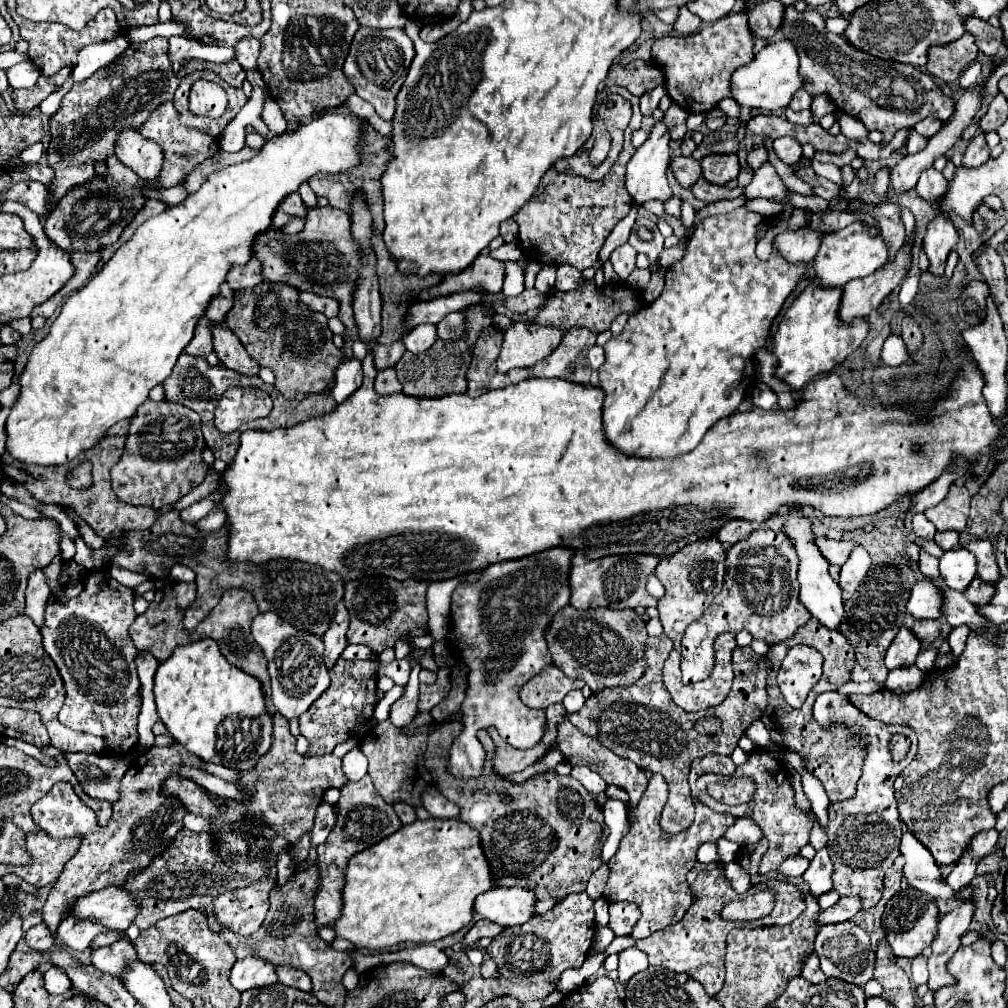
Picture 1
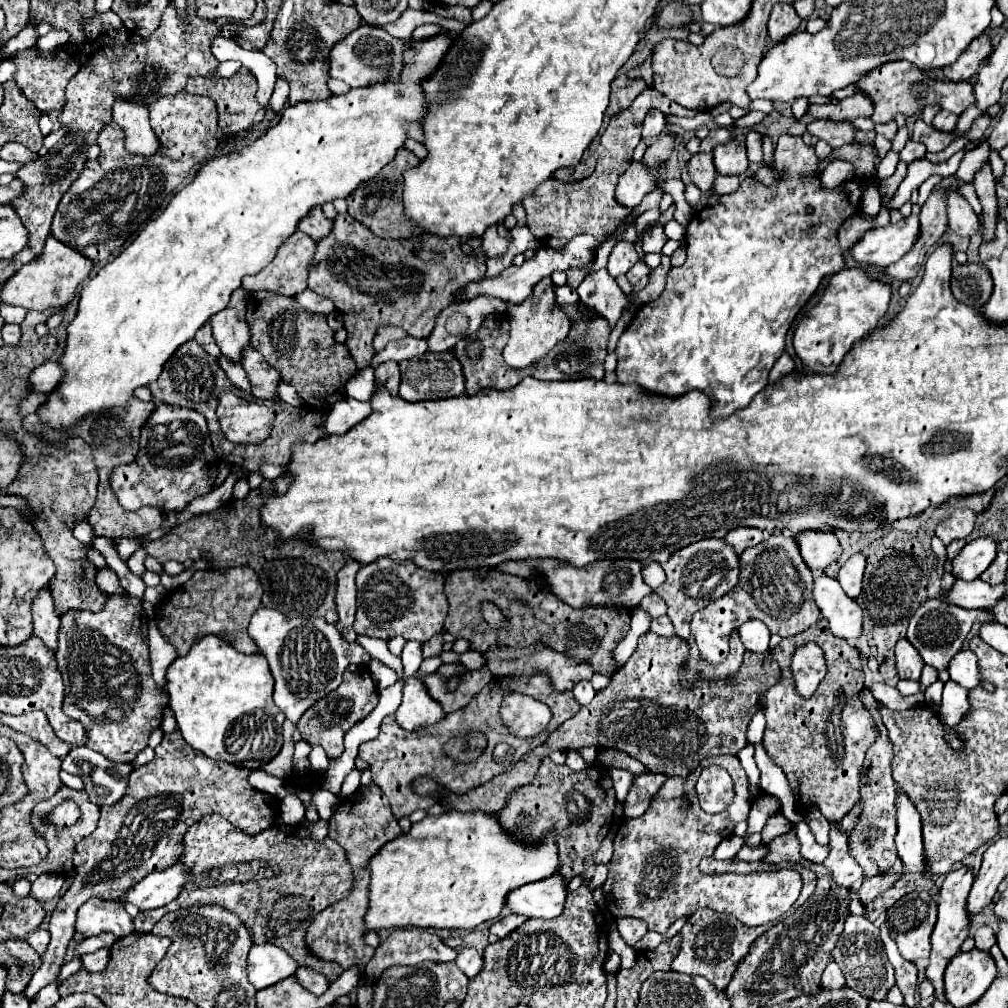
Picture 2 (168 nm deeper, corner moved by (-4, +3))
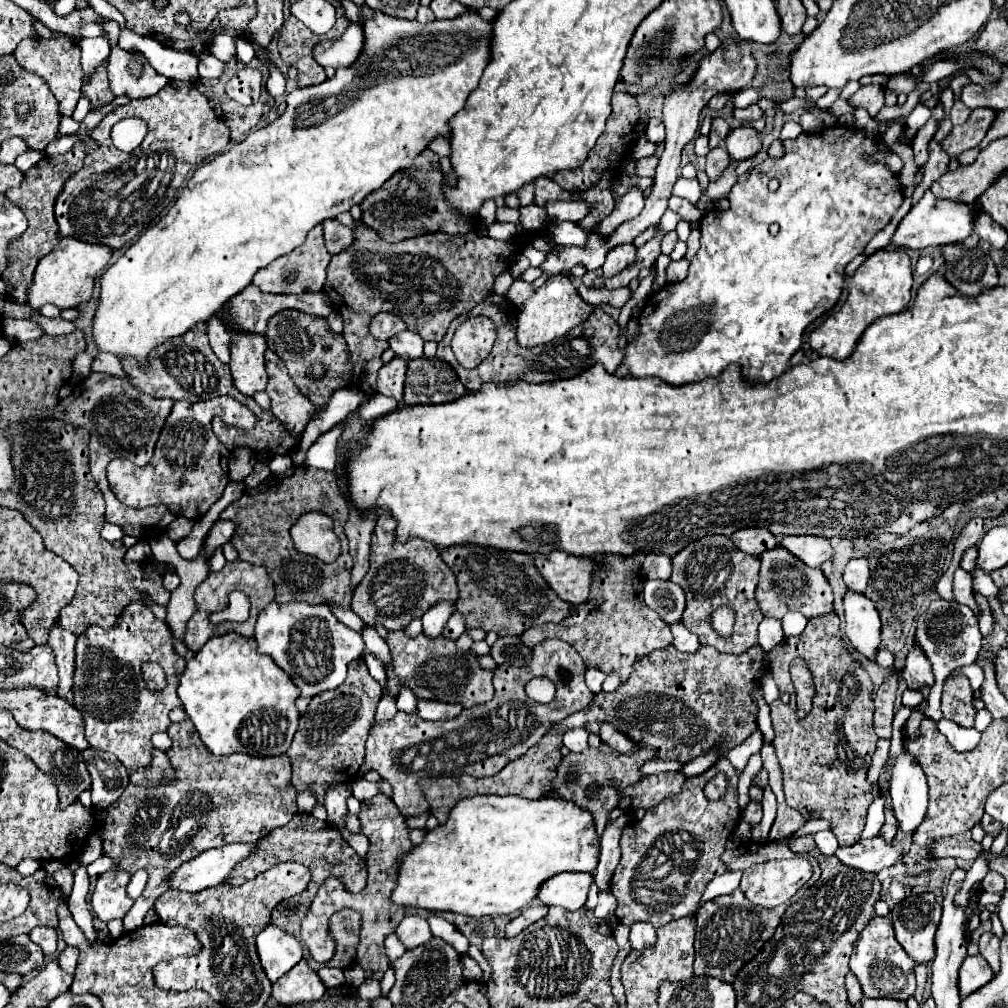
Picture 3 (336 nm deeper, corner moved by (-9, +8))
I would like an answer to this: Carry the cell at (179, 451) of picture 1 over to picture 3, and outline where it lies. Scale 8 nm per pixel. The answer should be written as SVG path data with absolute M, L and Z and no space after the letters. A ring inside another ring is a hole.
M186 402L174 404L174 410L160 432L150 464L140 468L126 458L116 458L108 464L106 474L110 488L124 506L146 508L152 504L166 504L178 516L196 520L202 518L222 496L226 484L230 482L226 476L230 450L214 436L212 418L208 420L196 406L198 404ZM198 418L204 422L204 426L198 422Z

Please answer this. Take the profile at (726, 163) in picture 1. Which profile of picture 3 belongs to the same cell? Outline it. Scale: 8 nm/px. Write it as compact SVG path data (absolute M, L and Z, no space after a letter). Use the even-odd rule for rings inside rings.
M738 126L726 138L726 148L728 148L728 154L734 162L742 162L746 158L752 158L762 148L760 134L750 126Z

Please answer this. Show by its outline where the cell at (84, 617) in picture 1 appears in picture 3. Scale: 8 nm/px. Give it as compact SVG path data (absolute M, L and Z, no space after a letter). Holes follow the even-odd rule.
M142 602L130 604L122 614L120 626L104 630L90 626L76 644L74 706L86 722L86 740L104 752L112 752L128 772L148 770L152 764L152 734L166 732L170 726L168 712L182 706L176 688L186 668L186 660L176 654L174 638L166 622L158 620ZM144 662L162 664L168 676L168 688L150 692L142 684L140 666Z

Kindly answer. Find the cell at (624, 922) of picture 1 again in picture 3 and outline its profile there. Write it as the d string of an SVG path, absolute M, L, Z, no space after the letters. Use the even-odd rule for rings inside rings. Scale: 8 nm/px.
M634 924L630 928L630 944L638 952L652 948L656 944L656 928L652 924Z

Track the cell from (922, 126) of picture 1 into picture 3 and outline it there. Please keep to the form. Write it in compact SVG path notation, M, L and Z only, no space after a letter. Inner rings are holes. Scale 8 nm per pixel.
M956 100L954 108L952 108L952 122L954 122L954 124L964 124L964 122L968 120L970 112L972 112L972 110L970 110L970 108L966 108L966 106L964 106L964 102Z

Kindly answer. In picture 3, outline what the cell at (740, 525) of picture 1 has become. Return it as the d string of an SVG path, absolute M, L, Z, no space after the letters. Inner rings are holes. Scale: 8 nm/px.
M744 528L738 530L730 536L730 540L734 542L734 546L746 554L758 556L766 550L772 550L778 540L774 536L770 536L770 532L766 532L766 528Z

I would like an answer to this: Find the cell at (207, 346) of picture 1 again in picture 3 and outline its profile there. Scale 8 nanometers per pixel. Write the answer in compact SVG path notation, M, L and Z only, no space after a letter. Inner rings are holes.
M212 316L208 320L208 338L210 338L210 346L214 350L214 354L220 358L220 362L228 364L230 362L230 334L226 332L226 328L222 326L222 322Z

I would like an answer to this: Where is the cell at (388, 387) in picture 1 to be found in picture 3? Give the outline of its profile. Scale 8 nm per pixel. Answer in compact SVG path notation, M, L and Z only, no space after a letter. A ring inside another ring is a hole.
M394 358L388 364L384 364L378 372L378 392L384 396L392 396L398 402L402 402L402 390L404 390L404 376L406 376L406 360Z

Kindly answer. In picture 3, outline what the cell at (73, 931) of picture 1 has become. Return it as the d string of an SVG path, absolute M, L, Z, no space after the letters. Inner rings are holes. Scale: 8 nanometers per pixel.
M122 868L108 870L98 876L98 882L92 894L92 908L102 922L124 918L126 912L132 908L134 900L126 894L126 886L130 878L132 874Z

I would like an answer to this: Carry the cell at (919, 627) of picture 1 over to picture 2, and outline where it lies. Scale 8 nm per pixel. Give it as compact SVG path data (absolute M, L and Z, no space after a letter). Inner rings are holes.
M927 599L909 619L909 631L907 631L907 639L915 645L915 649L919 651L919 655L923 657L923 661L935 669L945 669L951 661L951 657L961 651L961 645L971 629L973 623L983 623L983 621L995 621L993 611L987 609L957 609L955 605L945 605L945 601L937 601L937 599Z

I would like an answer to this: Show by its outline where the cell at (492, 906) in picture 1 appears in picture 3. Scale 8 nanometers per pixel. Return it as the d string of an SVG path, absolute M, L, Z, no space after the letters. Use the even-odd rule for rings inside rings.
M562 872L542 884L538 900L546 906L562 906L566 910L578 910L588 898L588 890L594 876L588 872Z

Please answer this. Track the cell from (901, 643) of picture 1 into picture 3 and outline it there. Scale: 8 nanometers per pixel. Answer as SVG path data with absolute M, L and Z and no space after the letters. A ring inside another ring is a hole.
M914 648L910 650L908 658L906 658L906 668L904 668L904 680L908 684L910 690L920 690L924 686L932 686L934 684L934 676L932 676L932 668L930 668L930 660L926 660L922 648Z

